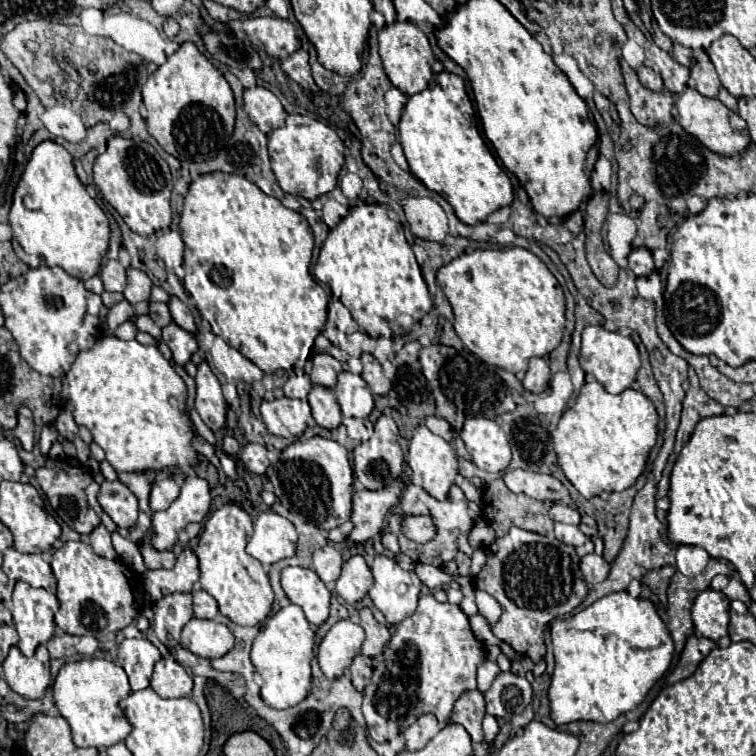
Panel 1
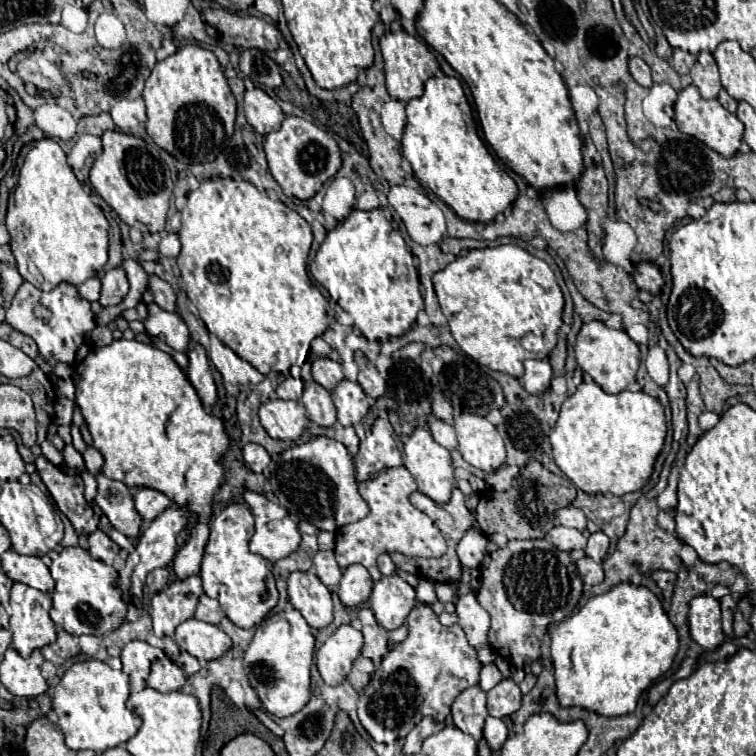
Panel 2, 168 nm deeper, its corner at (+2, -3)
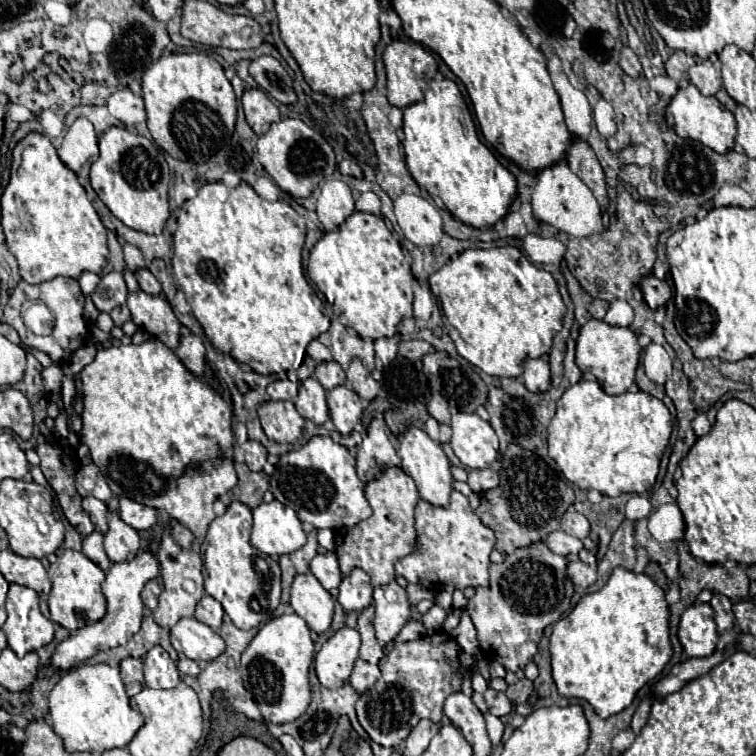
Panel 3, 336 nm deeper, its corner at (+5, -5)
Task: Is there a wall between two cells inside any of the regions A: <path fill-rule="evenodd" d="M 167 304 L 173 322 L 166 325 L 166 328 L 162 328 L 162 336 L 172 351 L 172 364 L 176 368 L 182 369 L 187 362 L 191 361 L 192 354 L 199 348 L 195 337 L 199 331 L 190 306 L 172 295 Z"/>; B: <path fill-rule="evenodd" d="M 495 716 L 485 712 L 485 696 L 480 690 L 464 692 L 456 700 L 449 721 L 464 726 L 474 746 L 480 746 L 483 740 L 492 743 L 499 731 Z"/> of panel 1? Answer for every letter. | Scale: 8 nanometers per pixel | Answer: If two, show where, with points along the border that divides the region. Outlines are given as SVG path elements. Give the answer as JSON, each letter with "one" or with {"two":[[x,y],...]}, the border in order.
{"A":{"two":[[173,322],[184,329],[195,335]]},"B":{"two":[[487,713],[482,718],[484,739]]}}

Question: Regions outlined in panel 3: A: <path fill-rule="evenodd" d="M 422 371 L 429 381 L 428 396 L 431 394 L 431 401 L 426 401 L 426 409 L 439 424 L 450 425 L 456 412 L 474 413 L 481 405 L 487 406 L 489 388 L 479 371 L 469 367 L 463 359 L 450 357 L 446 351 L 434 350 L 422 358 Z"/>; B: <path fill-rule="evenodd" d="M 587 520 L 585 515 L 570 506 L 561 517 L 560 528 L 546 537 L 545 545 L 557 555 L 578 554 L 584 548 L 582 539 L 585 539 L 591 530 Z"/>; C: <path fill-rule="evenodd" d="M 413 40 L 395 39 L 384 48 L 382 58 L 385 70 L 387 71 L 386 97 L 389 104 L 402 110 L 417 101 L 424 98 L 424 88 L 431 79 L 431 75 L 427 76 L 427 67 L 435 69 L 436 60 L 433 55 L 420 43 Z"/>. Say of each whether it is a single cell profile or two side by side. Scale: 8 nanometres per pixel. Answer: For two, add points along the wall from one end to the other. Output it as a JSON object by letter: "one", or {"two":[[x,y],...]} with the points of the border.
{"A":"one","B":{"two":[[560,527],[562,530],[581,539]]},"C":"one"}

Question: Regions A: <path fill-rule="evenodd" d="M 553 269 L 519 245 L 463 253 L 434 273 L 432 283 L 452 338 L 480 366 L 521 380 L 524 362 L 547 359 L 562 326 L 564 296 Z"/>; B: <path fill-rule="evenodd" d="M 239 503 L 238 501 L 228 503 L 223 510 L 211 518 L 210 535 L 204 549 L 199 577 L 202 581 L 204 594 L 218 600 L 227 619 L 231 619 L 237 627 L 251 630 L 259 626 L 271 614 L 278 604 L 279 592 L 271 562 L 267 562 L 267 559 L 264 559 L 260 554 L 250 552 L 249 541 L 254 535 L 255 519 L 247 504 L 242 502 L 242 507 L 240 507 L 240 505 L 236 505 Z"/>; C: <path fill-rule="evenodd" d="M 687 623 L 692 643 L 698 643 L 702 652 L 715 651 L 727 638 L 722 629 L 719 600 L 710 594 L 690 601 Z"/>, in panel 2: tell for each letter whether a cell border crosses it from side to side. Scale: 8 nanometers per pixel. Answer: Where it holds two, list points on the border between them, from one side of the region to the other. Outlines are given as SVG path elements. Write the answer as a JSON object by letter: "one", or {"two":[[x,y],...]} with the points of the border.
{"A":"one","B":"one","C":"one"}

